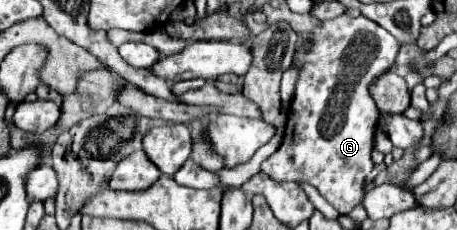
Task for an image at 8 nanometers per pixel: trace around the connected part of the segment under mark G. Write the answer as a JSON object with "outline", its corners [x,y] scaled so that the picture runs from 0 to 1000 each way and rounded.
{"outline":[[[740,70],[731,87],[705,87],[683,130],[678,200],[652,191],[639,278],[652,287],[652,348],[643,426],[630,478],[626,574],[613,643],[573,713],[573,748],[604,791],[670,791],[683,800],[744,930],[761,930],[796,852],[801,765],[814,748],[818,574],[827,539],[827,470],[810,409],[810,365],[845,322],[875,217],[871,174],[836,113],[818,104],[801,70]]]}

